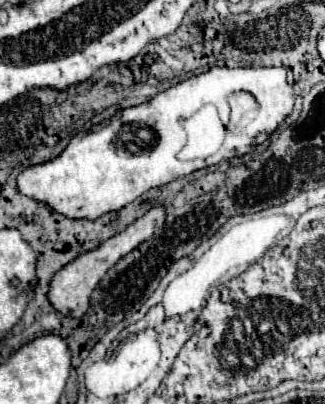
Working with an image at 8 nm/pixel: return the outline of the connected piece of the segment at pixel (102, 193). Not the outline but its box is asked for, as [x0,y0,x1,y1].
[18,68,294,220]

